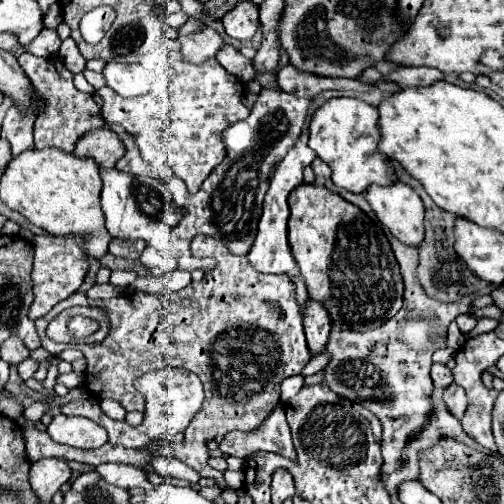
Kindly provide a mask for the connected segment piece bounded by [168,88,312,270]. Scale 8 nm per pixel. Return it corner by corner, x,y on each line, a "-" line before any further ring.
262,88
254,108
250,110
250,116
222,132
226,156
202,182
202,188
196,194
188,194
184,182
176,176
168,182
176,204
186,210
186,218
172,232
172,252
178,258
182,270
188,270
188,250
196,234
222,240
234,254
246,254
250,250
272,172
286,156
288,148
292,148
292,144
298,140
310,104
312,98
308,96
298,98
276,88

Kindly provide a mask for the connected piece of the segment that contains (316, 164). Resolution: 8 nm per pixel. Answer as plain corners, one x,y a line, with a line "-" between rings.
316,158
312,162
312,170
316,174
316,186
324,186
324,180
330,178
330,174
332,174
332,170
328,168
328,164
324,164
320,158

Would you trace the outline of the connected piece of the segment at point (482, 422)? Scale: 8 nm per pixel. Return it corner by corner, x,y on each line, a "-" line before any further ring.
466,410
466,416
462,418
462,428
482,448
490,450
492,454
498,454
492,436
492,410

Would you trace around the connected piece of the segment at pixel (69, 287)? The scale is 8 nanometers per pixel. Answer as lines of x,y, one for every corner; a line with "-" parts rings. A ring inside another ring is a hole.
36,236
34,238
34,270
32,270
32,284
34,284
34,302
28,310
32,320
46,316
52,306
74,294
84,276
88,272
88,258
82,254
80,238
60,238
60,236

